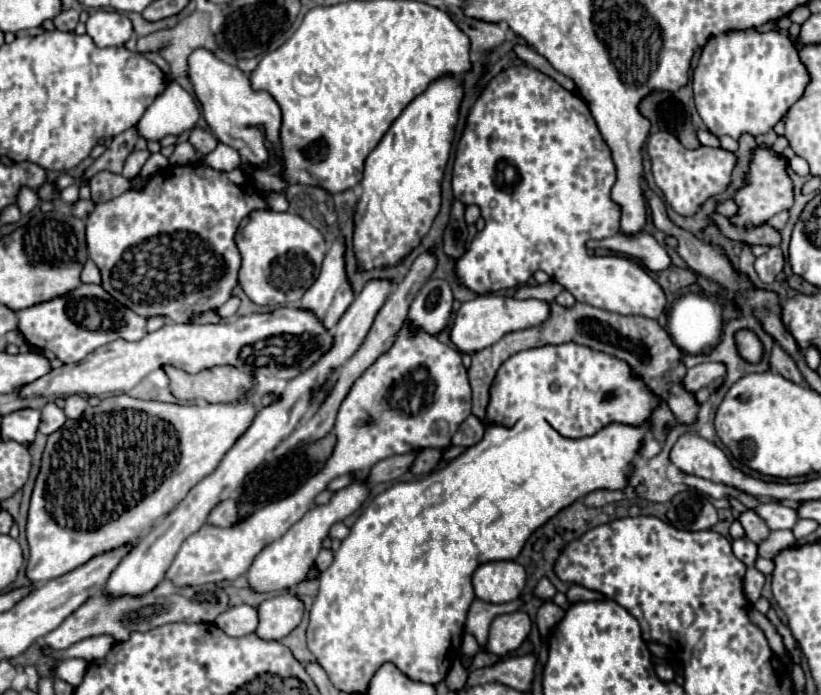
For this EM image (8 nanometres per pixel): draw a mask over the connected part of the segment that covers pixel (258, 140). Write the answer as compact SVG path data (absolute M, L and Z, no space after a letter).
M194 49L188 57L188 79L192 83L192 89L196 93L196 99L200 103L202 115L210 127L210 131L226 145L234 147L244 161L250 161L254 165L266 167L268 153L262 141L262 135L258 133L256 125L266 127L266 139L270 143L278 143L278 129L280 129L280 109L278 103L270 97L266 91L254 91L250 87L250 79L234 65L228 65L226 61L218 59L210 49Z

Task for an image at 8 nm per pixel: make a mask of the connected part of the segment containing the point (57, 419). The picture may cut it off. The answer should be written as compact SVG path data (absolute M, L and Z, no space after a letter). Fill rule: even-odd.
M50 401L50 403L46 403L46 407L42 409L42 421L40 421L38 431L44 433L44 435L52 435L52 433L58 431L64 423L66 423L64 411L62 411L56 403Z

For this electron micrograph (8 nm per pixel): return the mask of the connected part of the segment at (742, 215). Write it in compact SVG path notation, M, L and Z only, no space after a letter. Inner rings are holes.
M758 145L752 151L752 161L746 173L746 183L734 193L734 203L738 205L738 213L730 217L730 223L740 229L752 229L766 223L776 213L788 211L794 203L794 183L786 171L788 171L788 161L784 157L780 157L768 145Z

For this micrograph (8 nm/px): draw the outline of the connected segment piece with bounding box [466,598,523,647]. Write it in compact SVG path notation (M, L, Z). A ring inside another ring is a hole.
M520 598L510 601L510 603L502 603L502 605L494 605L494 603L486 603L482 599L476 599L468 609L466 631L472 633L476 637L476 641L484 647L488 641L488 629L490 629L490 623L494 621L494 617L500 613L512 613L512 611L520 609L520 605L523 605Z

